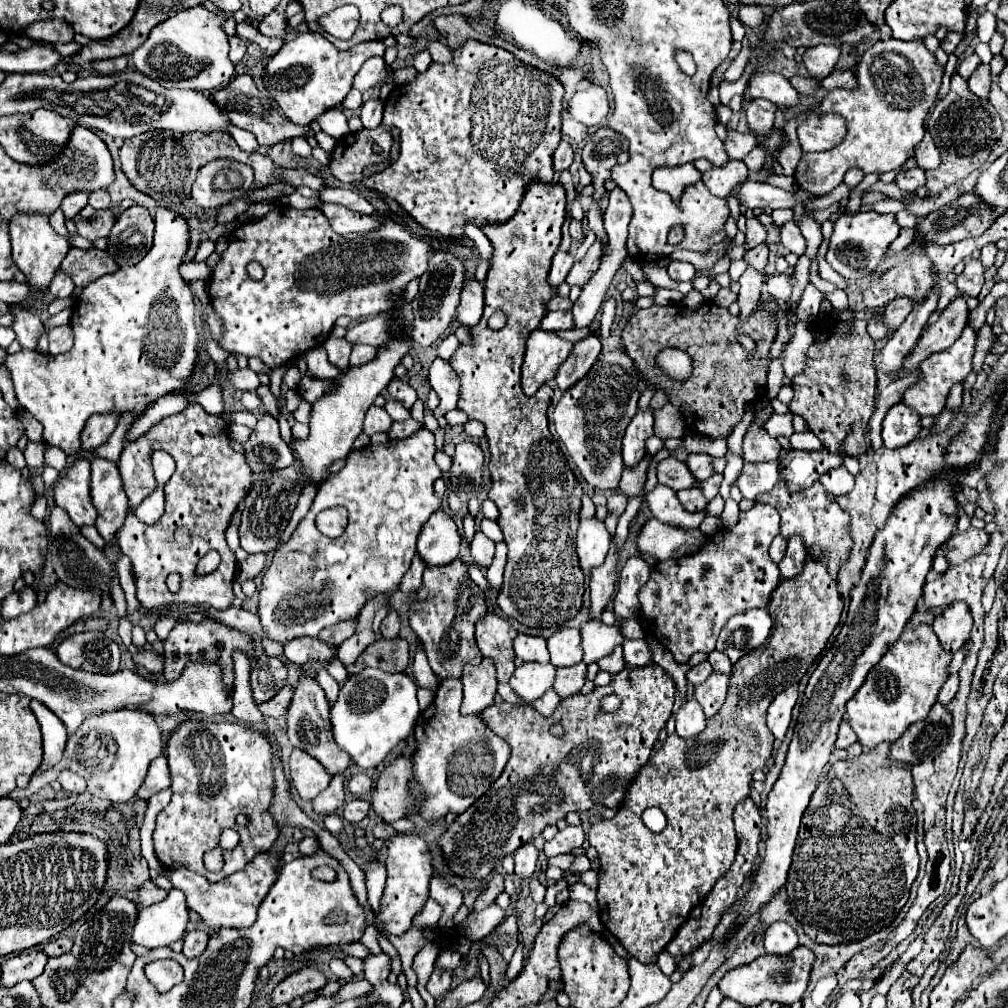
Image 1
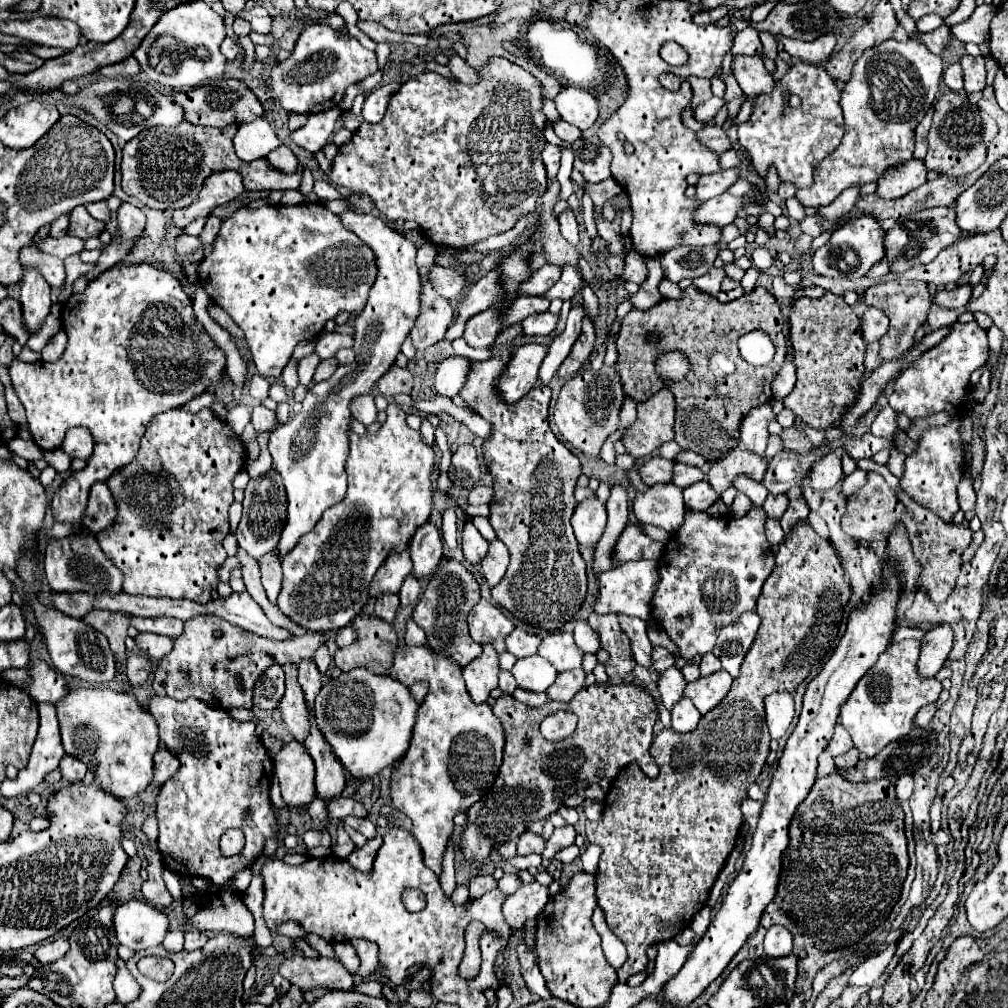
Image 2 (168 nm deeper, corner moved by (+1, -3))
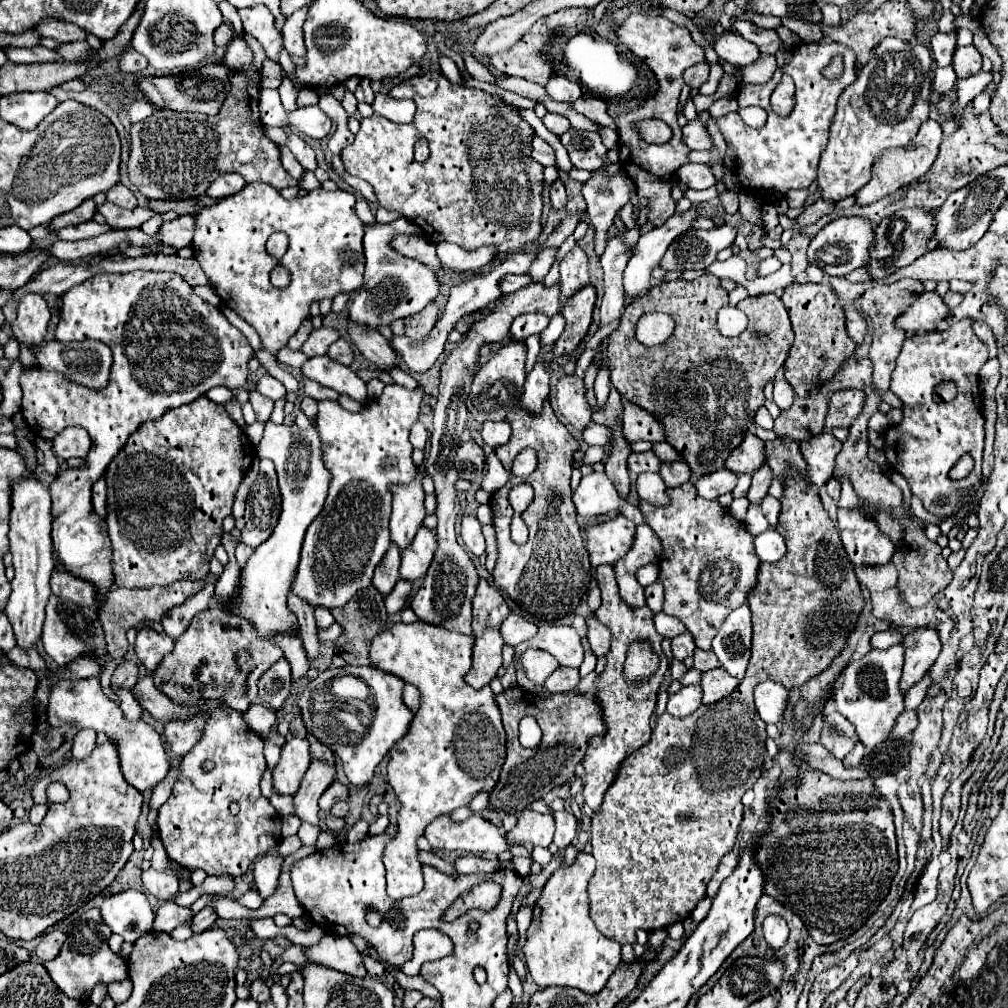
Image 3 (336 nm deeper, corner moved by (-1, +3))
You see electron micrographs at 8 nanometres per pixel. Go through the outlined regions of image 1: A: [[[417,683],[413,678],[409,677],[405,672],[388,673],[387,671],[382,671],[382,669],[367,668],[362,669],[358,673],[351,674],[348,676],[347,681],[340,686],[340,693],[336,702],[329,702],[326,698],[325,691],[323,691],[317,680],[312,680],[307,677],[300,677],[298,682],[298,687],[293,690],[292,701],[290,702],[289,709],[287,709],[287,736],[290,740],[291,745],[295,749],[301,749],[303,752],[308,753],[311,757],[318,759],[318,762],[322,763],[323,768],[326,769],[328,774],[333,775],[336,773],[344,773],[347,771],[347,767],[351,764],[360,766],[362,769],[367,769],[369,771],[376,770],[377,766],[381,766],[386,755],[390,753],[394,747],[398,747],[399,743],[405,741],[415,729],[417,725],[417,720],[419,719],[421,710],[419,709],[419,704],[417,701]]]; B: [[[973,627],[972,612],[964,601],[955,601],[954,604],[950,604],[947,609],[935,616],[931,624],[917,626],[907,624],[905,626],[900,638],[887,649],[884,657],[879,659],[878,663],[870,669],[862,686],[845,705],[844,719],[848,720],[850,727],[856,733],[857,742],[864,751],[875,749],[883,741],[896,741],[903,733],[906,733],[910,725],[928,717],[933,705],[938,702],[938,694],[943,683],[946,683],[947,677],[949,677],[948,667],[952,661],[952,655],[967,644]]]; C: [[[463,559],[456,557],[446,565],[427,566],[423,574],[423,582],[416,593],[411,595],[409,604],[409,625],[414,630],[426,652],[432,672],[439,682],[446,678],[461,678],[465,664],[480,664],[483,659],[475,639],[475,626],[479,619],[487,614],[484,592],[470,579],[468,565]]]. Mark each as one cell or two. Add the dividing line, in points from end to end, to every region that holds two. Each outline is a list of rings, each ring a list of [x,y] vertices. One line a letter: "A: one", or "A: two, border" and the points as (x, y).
A: two, border (332, 703), (329, 706), (329, 720), (333, 739), (350, 757), (352, 762)
B: two, border (931, 624), (939, 643), (953, 653)
C: one

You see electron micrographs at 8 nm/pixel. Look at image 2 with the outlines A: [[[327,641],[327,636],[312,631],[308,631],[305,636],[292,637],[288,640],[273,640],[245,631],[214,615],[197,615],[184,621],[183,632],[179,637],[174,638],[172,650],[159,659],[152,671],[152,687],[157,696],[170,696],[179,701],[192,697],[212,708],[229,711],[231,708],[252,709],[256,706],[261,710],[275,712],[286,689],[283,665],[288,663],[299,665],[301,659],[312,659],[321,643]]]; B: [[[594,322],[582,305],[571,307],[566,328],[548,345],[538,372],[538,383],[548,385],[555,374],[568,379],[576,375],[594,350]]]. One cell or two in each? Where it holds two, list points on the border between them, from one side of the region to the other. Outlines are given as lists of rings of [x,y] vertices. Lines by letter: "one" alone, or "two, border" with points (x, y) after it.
A: two, border (282, 666), (280, 664), (270, 665), (258, 676), (253, 684), (251, 693), (253, 705)
B: two, border (586, 315), (581, 320), (581, 329), (568, 354), (556, 369), (556, 373)

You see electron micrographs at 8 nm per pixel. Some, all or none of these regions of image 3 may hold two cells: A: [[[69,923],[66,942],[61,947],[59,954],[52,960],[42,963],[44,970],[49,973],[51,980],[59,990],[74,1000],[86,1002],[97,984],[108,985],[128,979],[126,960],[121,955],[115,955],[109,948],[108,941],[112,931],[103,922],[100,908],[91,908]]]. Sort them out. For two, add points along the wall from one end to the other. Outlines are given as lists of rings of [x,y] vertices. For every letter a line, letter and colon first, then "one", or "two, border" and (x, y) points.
A: one

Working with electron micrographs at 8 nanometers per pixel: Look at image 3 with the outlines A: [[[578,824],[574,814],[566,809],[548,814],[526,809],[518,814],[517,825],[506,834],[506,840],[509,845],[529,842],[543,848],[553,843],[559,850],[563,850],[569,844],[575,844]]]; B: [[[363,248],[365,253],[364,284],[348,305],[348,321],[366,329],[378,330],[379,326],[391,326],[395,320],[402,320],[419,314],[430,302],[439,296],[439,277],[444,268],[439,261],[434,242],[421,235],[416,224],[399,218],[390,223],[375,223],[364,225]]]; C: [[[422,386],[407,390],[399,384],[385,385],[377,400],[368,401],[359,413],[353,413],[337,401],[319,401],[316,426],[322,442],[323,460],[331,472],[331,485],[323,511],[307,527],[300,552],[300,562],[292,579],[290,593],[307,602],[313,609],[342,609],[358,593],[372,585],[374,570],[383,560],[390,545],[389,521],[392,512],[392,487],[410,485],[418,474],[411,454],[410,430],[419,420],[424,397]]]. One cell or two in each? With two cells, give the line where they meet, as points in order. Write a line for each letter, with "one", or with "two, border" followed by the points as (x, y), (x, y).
A: two, border (552, 813), (554, 824), (552, 842)
B: two, border (420, 234), (399, 234), (391, 244), (401, 254), (423, 263), (438, 277)
C: one

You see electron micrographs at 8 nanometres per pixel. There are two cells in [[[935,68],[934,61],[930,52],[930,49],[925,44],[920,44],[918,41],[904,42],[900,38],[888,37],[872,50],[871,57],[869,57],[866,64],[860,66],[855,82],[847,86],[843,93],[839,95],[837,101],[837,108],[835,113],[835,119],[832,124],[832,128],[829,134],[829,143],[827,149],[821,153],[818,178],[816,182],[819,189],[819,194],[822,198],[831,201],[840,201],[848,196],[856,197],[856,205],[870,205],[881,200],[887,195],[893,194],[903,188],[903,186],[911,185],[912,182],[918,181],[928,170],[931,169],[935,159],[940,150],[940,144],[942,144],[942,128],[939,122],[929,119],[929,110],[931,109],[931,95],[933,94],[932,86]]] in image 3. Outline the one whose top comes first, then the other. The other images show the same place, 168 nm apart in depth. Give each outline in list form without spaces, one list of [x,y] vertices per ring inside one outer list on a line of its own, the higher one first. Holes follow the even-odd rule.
[[[888,37],[872,50],[866,64],[860,66],[855,82],[839,95],[835,119],[829,134],[827,149],[821,153],[816,182],[822,198],[840,201],[854,196],[870,182],[872,169],[879,154],[887,149],[908,146],[919,133],[923,122],[929,119],[935,68],[930,49],[918,41],[904,42],[900,38]]]
[[[927,119],[923,122],[919,129],[919,133],[911,140],[910,145],[903,146],[899,149],[887,149],[879,154],[876,158],[870,182],[858,193],[855,193],[856,205],[870,205],[881,200],[887,195],[893,194],[903,188],[903,186],[911,185],[912,182],[918,181],[928,170],[931,169],[942,144],[942,130],[939,122]]]

